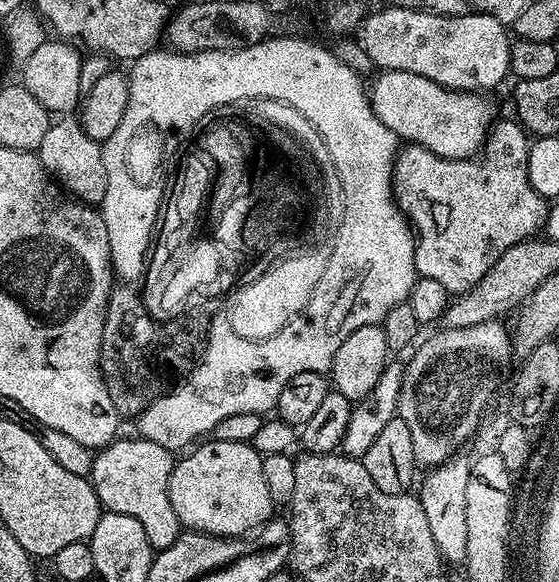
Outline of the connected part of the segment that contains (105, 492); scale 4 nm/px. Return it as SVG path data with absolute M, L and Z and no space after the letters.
M119 437L108 446L103 446L94 455L94 463L88 479L106 512L120 512L140 520L148 535L148 544L155 552L168 548L180 533L176 508L170 499L170 477L174 471L175 455L156 444L153 438Z

